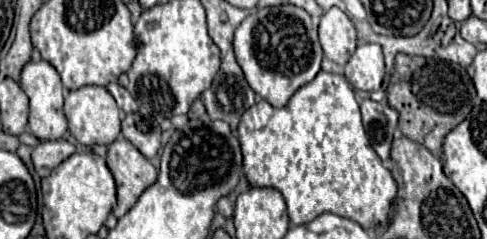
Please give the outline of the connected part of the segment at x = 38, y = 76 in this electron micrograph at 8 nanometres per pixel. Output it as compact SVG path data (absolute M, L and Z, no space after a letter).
M38 60L38 62L28 62L24 68L22 68L22 74L20 74L20 88L28 94L30 98L30 120L28 120L28 126L32 130L32 134L40 140L58 140L62 138L62 134L68 130L66 126L66 116L62 112L62 82L60 82L60 76L56 72L56 68L46 62L46 60Z

